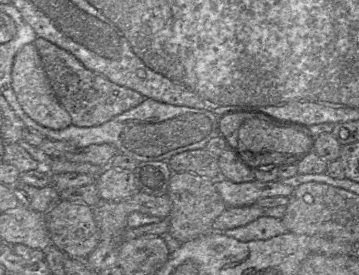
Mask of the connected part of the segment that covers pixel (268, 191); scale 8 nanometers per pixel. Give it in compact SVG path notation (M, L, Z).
M218 178L215 181L215 187L228 207L251 206L258 200L273 197L290 197L294 188L285 185L280 181L272 182L244 182L234 183L224 178Z

